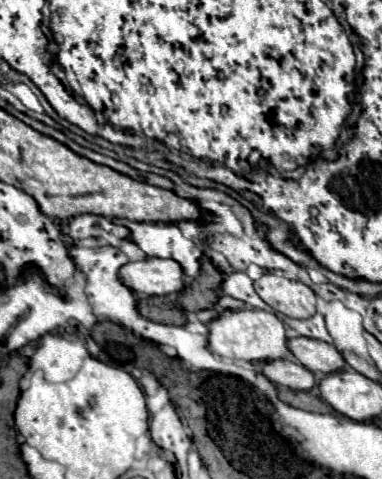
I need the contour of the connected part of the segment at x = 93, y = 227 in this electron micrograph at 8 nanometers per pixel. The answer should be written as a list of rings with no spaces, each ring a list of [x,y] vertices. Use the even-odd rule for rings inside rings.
[[[78,215],[78,217],[70,219],[70,223],[66,227],[66,235],[74,241],[86,239],[86,237],[102,237],[110,245],[118,247],[120,241],[124,241],[126,235],[130,235],[130,231],[126,231],[126,227],[122,227],[122,225],[114,225],[106,217]]]

